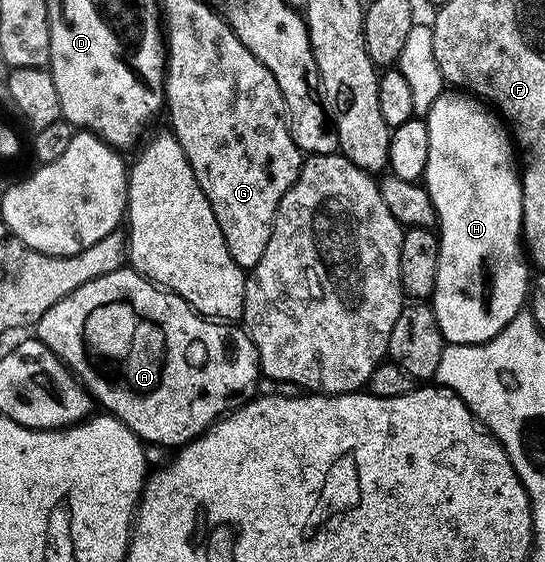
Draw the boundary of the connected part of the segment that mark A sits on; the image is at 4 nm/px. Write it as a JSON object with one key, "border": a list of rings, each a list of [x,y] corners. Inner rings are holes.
{"border":[[[128,265],[119,267],[114,273],[106,273],[106,277],[98,277],[94,281],[82,285],[82,289],[74,289],[74,293],[70,293],[70,297],[62,297],[62,301],[58,301],[58,305],[46,309],[44,316],[36,322],[34,335],[35,338],[41,339],[74,372],[77,379],[84,384],[88,394],[99,406],[100,403],[104,406],[101,408],[107,414],[123,421],[141,441],[148,445],[157,443],[160,447],[179,449],[189,443],[191,439],[197,439],[216,420],[223,419],[237,405],[247,403],[249,399],[253,398],[255,391],[252,390],[255,389],[256,382],[261,382],[262,379],[260,358],[256,352],[256,346],[243,326],[229,325],[227,322],[215,319],[205,319],[185,299],[178,297],[172,291],[165,291],[163,287],[156,286],[145,275],[139,275]]]}

